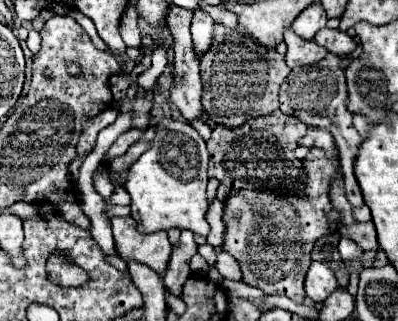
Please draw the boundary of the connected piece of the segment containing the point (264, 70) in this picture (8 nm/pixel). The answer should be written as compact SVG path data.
M216 23L212 31L212 45L204 59L200 59L202 77L202 107L208 119L224 127L240 127L252 117L264 117L278 109L278 89L290 73L290 67L276 49L254 43L236 31Z

